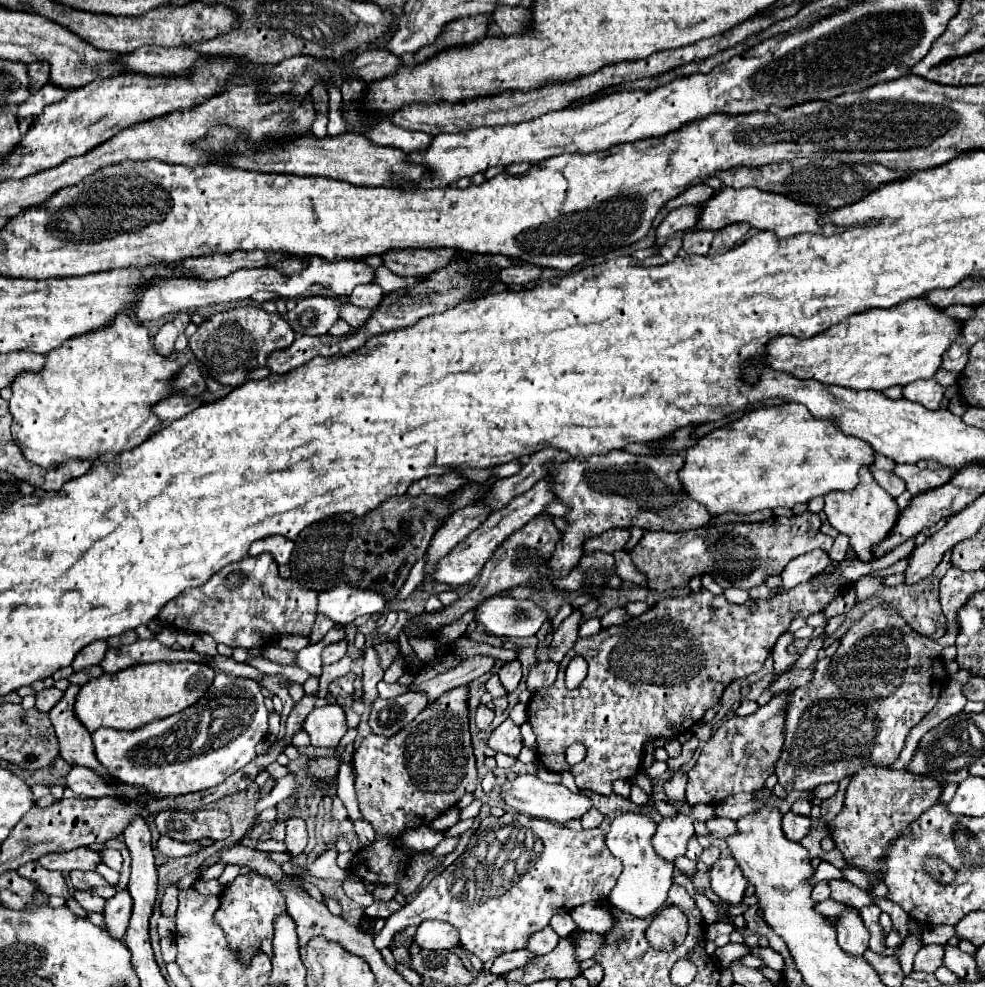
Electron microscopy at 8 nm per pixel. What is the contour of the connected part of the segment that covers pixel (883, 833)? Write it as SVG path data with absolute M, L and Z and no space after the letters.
M865 766L859 774L853 774L845 790L845 804L841 812L827 824L831 838L849 866L861 868L869 874L869 884L873 888L877 882L883 882L883 858L887 858L887 850L895 838L899 838L899 834L903 834L915 818L935 806L941 792L943 786L939 786L933 778L911 774L909 770Z

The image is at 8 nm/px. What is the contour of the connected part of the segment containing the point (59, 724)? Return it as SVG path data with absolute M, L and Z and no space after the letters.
M69 684L69 688L63 692L63 698L49 712L49 718L51 718L53 728L57 732L57 738L59 738L59 754L69 764L89 766L97 774L111 778L107 774L107 770L103 770L103 766L99 766L99 760L95 760L91 734L75 718L73 702L75 702L77 692L79 692L79 686L77 684Z

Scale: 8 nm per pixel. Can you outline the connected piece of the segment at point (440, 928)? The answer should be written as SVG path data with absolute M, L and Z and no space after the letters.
M423 920L413 936L413 942L425 950L441 950L441 948L453 948L459 944L457 930L439 920Z

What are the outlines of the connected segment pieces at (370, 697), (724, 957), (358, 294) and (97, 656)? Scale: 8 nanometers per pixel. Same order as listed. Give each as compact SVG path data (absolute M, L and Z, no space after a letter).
M375 646L365 648L365 664L363 664L363 690L365 690L365 702L377 700L377 682L383 680L383 670L379 666L379 654Z
M730 942L716 949L713 960L721 969L728 969L732 961L739 959L745 954L749 954L749 948L746 948L743 944Z
M363 284L363 286L357 286L353 290L349 302L359 306L359 308L377 308L381 298L383 298L381 286L377 286L377 284Z
M99 640L99 642L93 642L93 644L89 644L89 646L85 646L77 656L75 656L75 660L73 660L73 670L77 672L77 670L85 670L85 668L89 668L89 666L95 666L95 664L99 664L103 658L105 658L105 652L107 652L107 642L105 640Z

